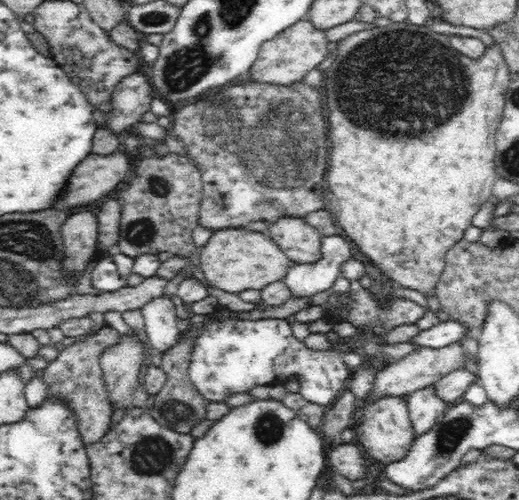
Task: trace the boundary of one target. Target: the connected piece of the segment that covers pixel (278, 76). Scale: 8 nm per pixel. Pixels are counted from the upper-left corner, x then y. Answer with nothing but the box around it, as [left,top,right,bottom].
[248,16,326,84]

